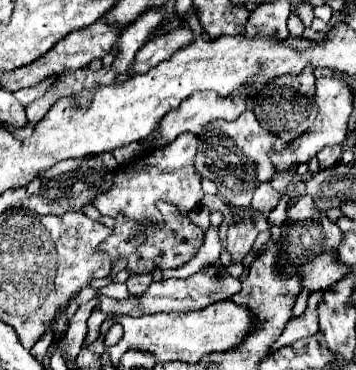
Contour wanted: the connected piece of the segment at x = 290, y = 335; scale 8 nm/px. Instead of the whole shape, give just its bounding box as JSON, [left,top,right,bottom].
[268,292,320,354]

